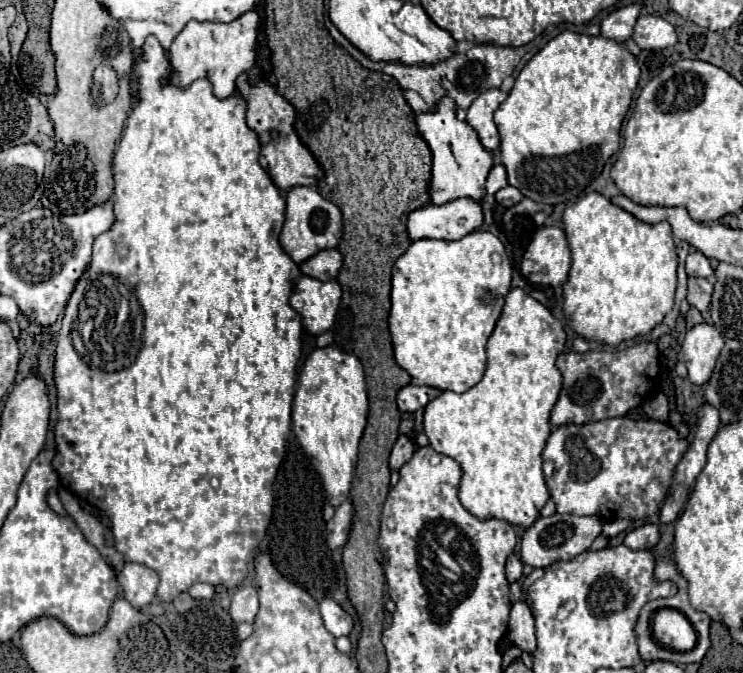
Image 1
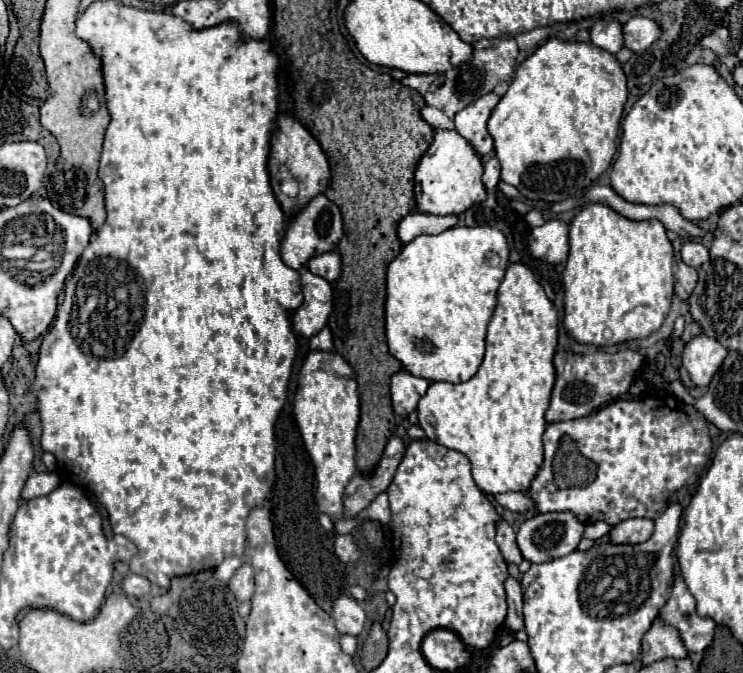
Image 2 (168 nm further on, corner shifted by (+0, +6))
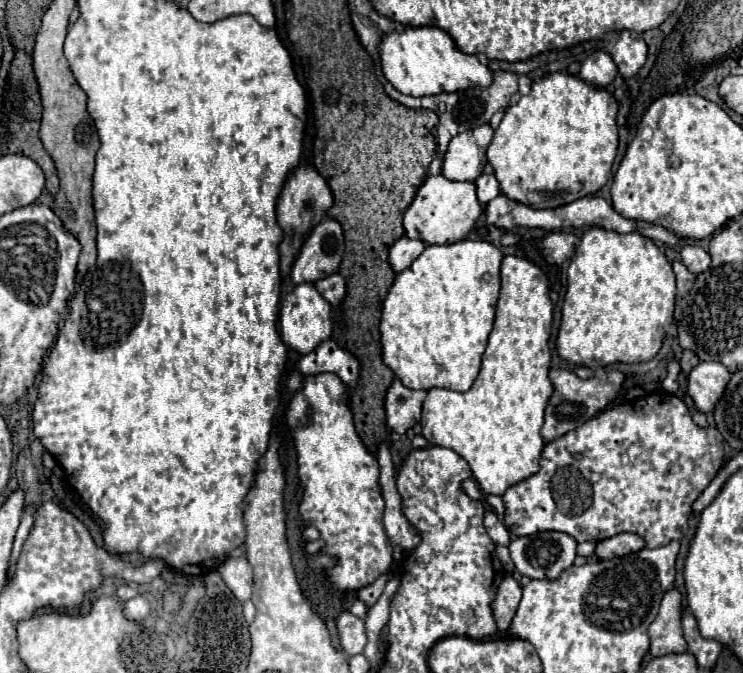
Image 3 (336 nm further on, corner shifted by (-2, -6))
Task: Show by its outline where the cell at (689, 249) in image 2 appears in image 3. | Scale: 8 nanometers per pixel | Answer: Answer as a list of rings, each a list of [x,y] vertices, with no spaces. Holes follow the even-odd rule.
[[[684,246],[682,252],[680,252],[680,256],[682,256],[682,264],[692,274],[700,274],[700,272],[708,270],[708,266],[710,266],[710,256],[700,246]]]

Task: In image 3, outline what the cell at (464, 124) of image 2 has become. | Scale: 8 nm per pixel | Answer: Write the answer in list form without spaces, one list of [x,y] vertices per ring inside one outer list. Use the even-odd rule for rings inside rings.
[[[490,124],[456,134],[444,154],[444,176],[450,180],[476,180],[486,166],[486,148],[494,136]]]

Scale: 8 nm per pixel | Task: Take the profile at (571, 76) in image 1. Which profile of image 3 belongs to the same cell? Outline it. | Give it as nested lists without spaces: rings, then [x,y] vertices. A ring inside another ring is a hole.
[[[552,72],[532,82],[530,94],[520,96],[506,108],[506,116],[488,146],[488,162],[494,168],[502,194],[532,208],[556,208],[596,194],[608,182],[618,152],[616,116],[618,102],[614,94],[582,80],[580,76]]]

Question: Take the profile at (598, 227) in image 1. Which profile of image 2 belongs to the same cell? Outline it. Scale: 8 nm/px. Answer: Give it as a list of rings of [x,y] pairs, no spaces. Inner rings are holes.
[[[588,204],[570,224],[570,254],[562,274],[564,285],[564,328],[568,336],[582,344],[612,346],[628,340],[640,340],[654,334],[672,304],[674,250],[666,228],[658,220],[634,222],[618,216],[610,206]]]

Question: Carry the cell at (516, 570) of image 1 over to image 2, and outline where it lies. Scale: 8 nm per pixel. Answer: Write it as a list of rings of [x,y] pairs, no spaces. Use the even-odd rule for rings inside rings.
[[[506,520],[496,522],[496,544],[498,544],[506,562],[514,562],[514,564],[522,562],[522,554],[516,546],[516,534]]]

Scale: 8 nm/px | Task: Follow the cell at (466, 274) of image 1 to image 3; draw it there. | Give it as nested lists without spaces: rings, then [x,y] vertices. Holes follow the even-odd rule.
[[[458,240],[452,244],[428,246],[406,270],[396,274],[382,308],[382,358],[384,364],[394,370],[394,374],[402,380],[406,388],[446,388],[466,392],[474,384],[480,372],[480,362],[488,344],[488,336],[494,326],[502,260],[504,254],[490,242]]]

